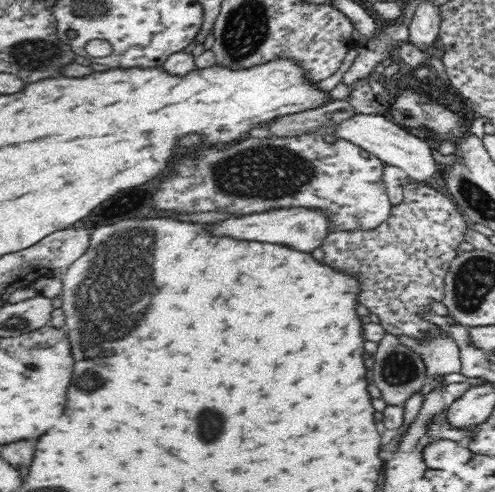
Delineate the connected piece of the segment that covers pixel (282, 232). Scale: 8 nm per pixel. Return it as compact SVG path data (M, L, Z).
M280 208L270 212L258 212L242 218L230 218L211 224L210 234L214 236L228 236L234 240L254 240L254 242L268 242L268 244L282 244L300 252L312 253L321 248L329 232L329 218L323 210L315 208Z

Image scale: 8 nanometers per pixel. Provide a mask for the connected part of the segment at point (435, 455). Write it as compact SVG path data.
M439 439L424 447L422 456L429 469L448 471L467 463L473 455L453 440Z

